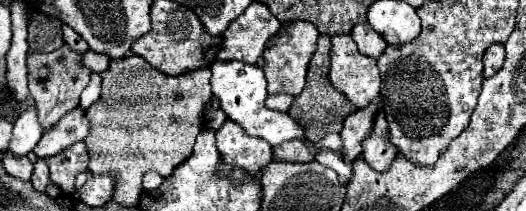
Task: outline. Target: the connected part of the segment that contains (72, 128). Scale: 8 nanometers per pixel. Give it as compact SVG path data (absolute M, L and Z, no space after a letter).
M78 105L66 117L62 117L56 125L52 125L48 131L42 133L42 139L34 147L34 155L44 159L52 157L62 149L68 149L70 145L84 141L88 133L90 133L90 123L84 115L84 109Z

